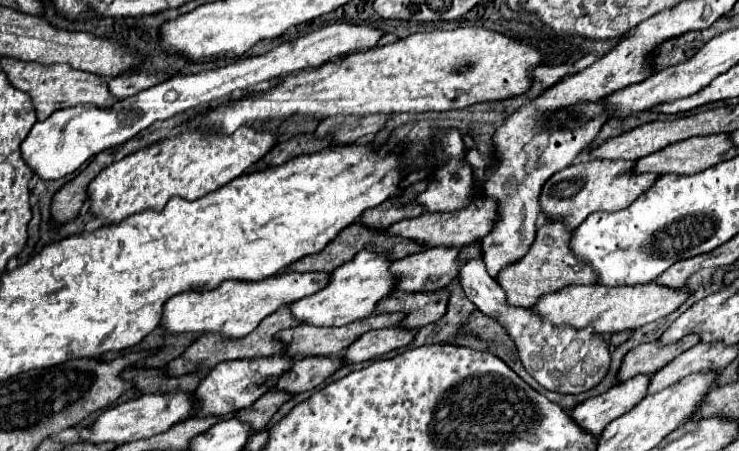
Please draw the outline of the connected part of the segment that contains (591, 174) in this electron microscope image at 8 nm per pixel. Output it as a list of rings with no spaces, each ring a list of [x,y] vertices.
[[[592,159],[574,163],[552,175],[542,187],[540,207],[548,217],[560,217],[568,229],[578,227],[594,211],[620,211],[630,207],[654,181],[658,173],[634,173],[636,161],[606,161]]]

